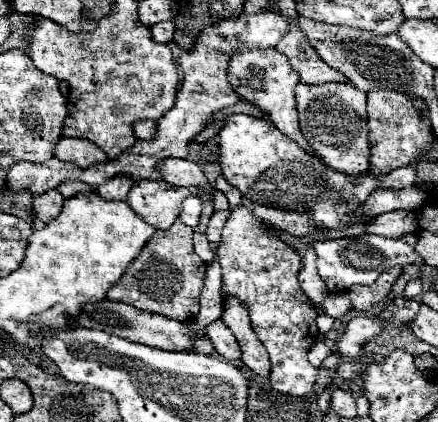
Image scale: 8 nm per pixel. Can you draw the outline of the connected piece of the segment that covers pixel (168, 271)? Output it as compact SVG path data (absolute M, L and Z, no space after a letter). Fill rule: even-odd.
M177 219L169 229L155 231L155 235L143 247L139 257L127 267L127 273L121 277L121 281L109 289L107 299L127 303L127 305L133 305L143 311L153 311L153 313L159 313L159 315L165 315L165 317L171 317L177 321L193 319L199 313L199 295L203 291L203 279L205 279L207 265L203 261L199 261L199 257L195 257L191 237L193 237L193 229L187 227L181 219Z

